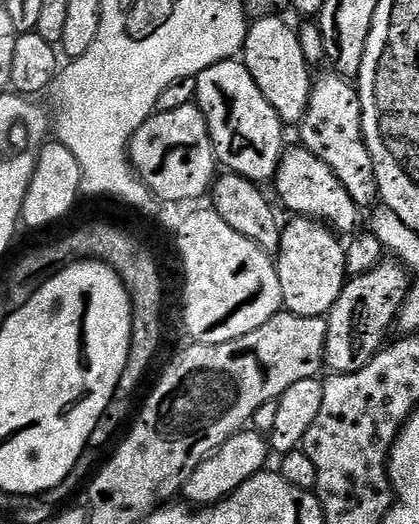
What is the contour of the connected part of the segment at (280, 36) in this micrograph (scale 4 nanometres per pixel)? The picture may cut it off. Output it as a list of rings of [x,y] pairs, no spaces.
[[[279,16],[253,20],[246,32],[246,45],[242,49],[241,58],[248,73],[252,73],[252,81],[256,81],[260,93],[264,93],[268,105],[276,109],[283,124],[298,125],[301,124],[310,100],[312,74],[306,64],[306,51],[297,33],[285,21],[285,18]]]

